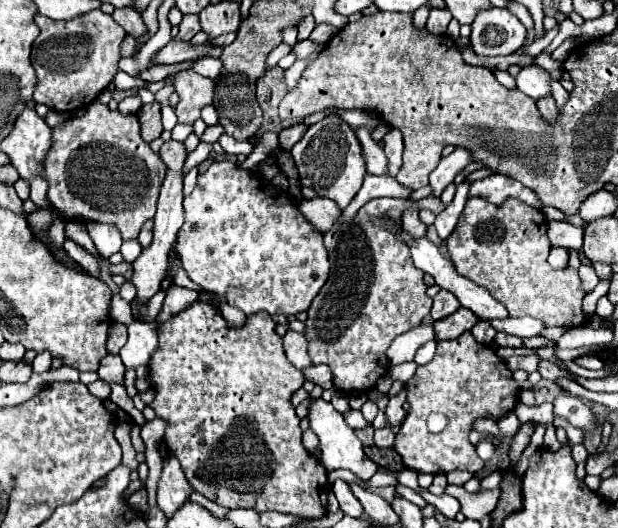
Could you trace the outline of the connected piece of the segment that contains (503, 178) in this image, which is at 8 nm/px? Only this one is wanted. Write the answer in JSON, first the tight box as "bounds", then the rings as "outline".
{"bounds":[470,175,542,211],"outline":[[[490,175],[486,179],[480,179],[480,181],[474,181],[472,187],[470,187],[470,197],[488,197],[490,203],[502,203],[506,197],[514,197],[514,199],[520,199],[536,209],[542,211],[542,201],[538,199],[538,195],[524,187],[520,181],[508,177],[508,175]]]}

